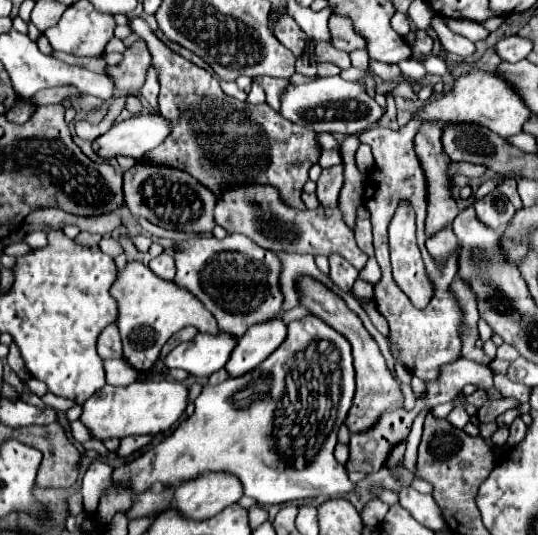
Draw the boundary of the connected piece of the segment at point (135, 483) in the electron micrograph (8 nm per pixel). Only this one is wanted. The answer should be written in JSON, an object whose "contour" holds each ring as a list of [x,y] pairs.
{"contour":[[[307,315],[299,321],[291,321],[289,323],[289,333],[287,339],[281,343],[279,349],[275,349],[271,353],[271,357],[267,357],[263,363],[259,363],[253,371],[247,371],[245,375],[227,379],[219,385],[203,385],[201,395],[195,399],[195,413],[191,417],[187,417],[177,429],[175,433],[171,433],[169,437],[165,437],[161,443],[157,443],[155,447],[151,447],[147,453],[143,453],[139,459],[117,467],[113,471],[113,483],[123,483],[127,485],[131,491],[141,493],[151,489],[153,483],[163,483],[163,485],[175,485],[179,481],[187,481],[187,479],[195,479],[205,471],[231,471],[239,477],[239,481],[243,483],[245,495],[253,497],[259,501],[259,505],[279,505],[279,503],[287,503],[287,501],[297,501],[297,499],[307,499],[307,497],[319,497],[319,495],[337,495],[337,493],[349,493],[355,489],[355,485],[349,481],[345,467],[333,457],[333,449],[337,445],[337,431],[341,427],[341,423],[347,417],[347,411],[351,409],[351,401],[353,401],[353,393],[355,393],[355,371],[353,371],[353,357],[351,357],[351,345],[347,343],[347,339],[337,333],[335,329],[331,329],[327,323],[323,323],[319,317],[315,315]]]}

